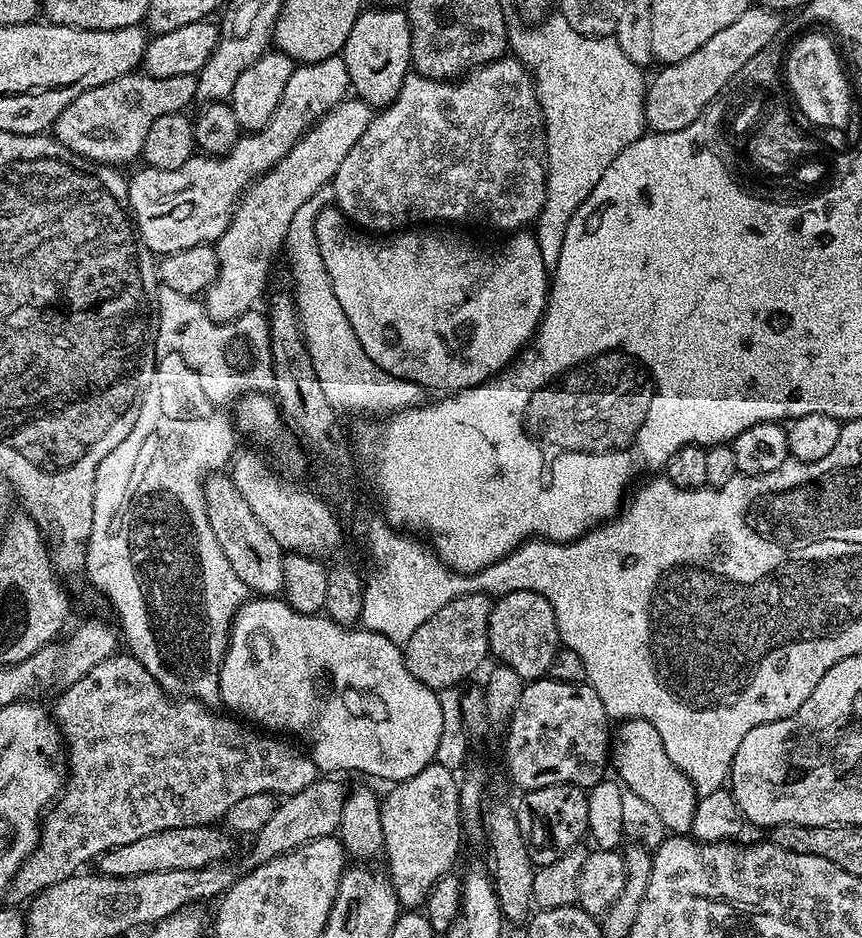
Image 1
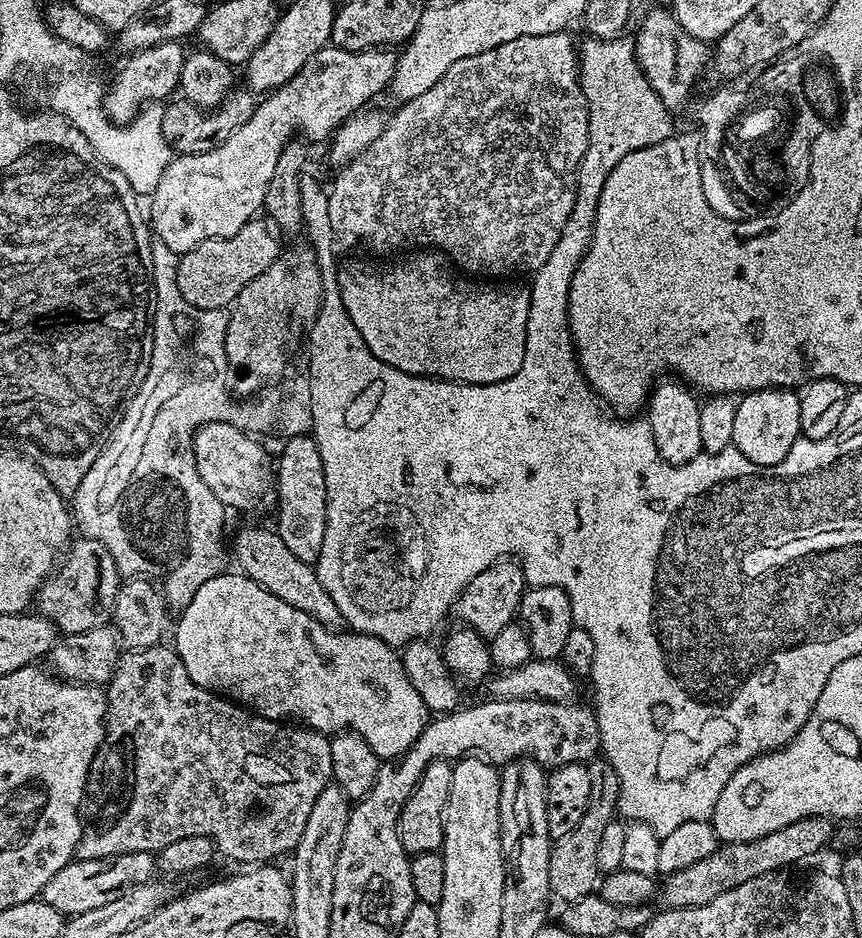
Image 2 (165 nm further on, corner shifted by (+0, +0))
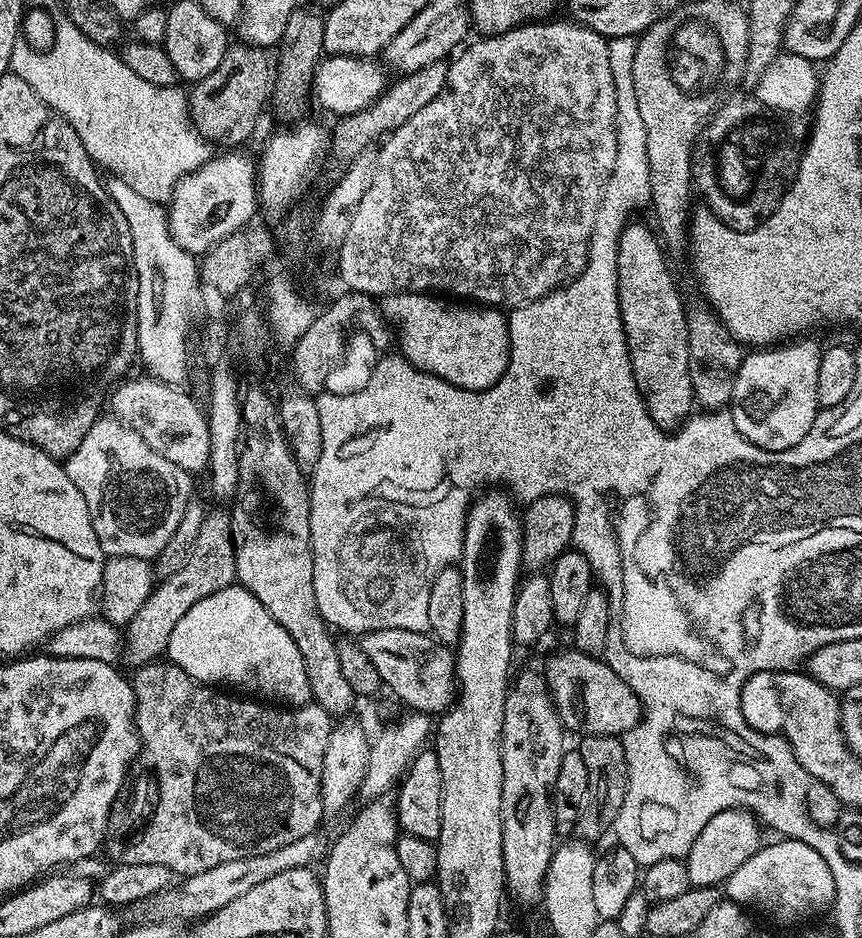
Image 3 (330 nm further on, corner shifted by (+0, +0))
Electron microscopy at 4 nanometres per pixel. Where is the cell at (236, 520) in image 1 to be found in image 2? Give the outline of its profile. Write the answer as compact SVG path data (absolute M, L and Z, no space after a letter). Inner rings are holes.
M269 527L268 529L246 528L240 531L234 540L234 554L243 575L258 582L276 598L282 599L282 602L304 613L309 613L316 621L322 622L330 629L338 630L345 625L344 616L338 610L330 594L327 594L326 588L322 586L315 567L295 557L287 549L281 536L273 529Z

